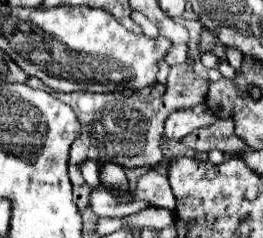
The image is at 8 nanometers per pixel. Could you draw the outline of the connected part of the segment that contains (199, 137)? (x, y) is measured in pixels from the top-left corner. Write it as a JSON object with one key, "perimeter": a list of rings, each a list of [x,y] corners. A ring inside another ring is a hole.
{"perimeter":[[[233,118],[229,120],[217,120],[215,124],[207,128],[199,128],[197,132],[191,132],[181,140],[185,146],[197,150],[197,152],[209,152],[209,150],[221,150],[227,158],[231,156],[243,156],[247,152],[247,144],[239,140],[239,136],[233,132]]]}

